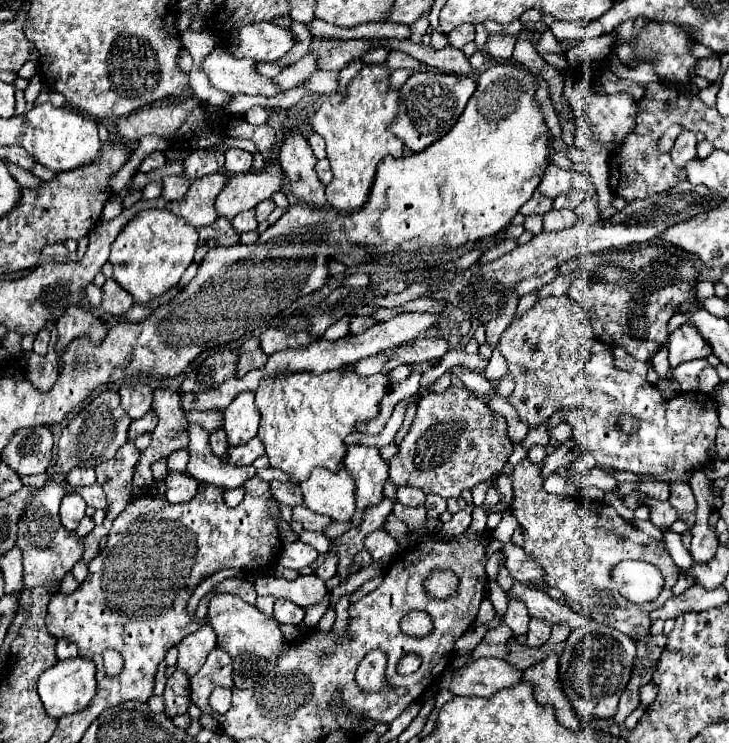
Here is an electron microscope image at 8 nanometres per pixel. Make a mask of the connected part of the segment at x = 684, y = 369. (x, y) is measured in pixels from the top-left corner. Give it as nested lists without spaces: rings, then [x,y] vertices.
[[[697,359],[697,361],[687,361],[681,363],[681,367],[675,367],[671,371],[671,377],[681,383],[683,391],[697,391],[699,389],[699,373],[707,367],[707,359]]]

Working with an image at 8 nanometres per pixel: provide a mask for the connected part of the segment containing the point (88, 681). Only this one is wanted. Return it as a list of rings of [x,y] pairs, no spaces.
[[[75,657],[67,661],[59,661],[53,667],[49,667],[37,681],[39,697],[43,701],[43,707],[51,719],[61,719],[65,715],[83,711],[89,707],[91,699],[95,697],[97,691],[97,681],[95,681],[95,665],[89,659]]]

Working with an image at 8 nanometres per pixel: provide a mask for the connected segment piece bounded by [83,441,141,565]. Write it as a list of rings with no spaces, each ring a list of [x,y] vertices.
[[[127,441],[125,445],[119,447],[119,451],[117,451],[117,455],[113,459],[103,461],[103,463],[99,463],[95,467],[95,471],[97,471],[97,483],[107,493],[109,509],[107,509],[105,521],[101,525],[97,525],[89,533],[91,547],[85,545],[85,555],[83,555],[83,563],[85,565],[93,559],[93,555],[99,555],[99,541],[101,541],[101,537],[109,535],[113,519],[131,501],[131,479],[133,479],[135,467],[139,463],[139,457],[141,457],[141,451],[133,443]]]

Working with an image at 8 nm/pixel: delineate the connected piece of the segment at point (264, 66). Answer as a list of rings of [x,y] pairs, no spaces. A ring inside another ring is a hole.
[[[269,61],[269,63],[257,63],[257,71],[261,71],[261,75],[265,77],[275,77],[283,71],[283,65],[279,61]]]

